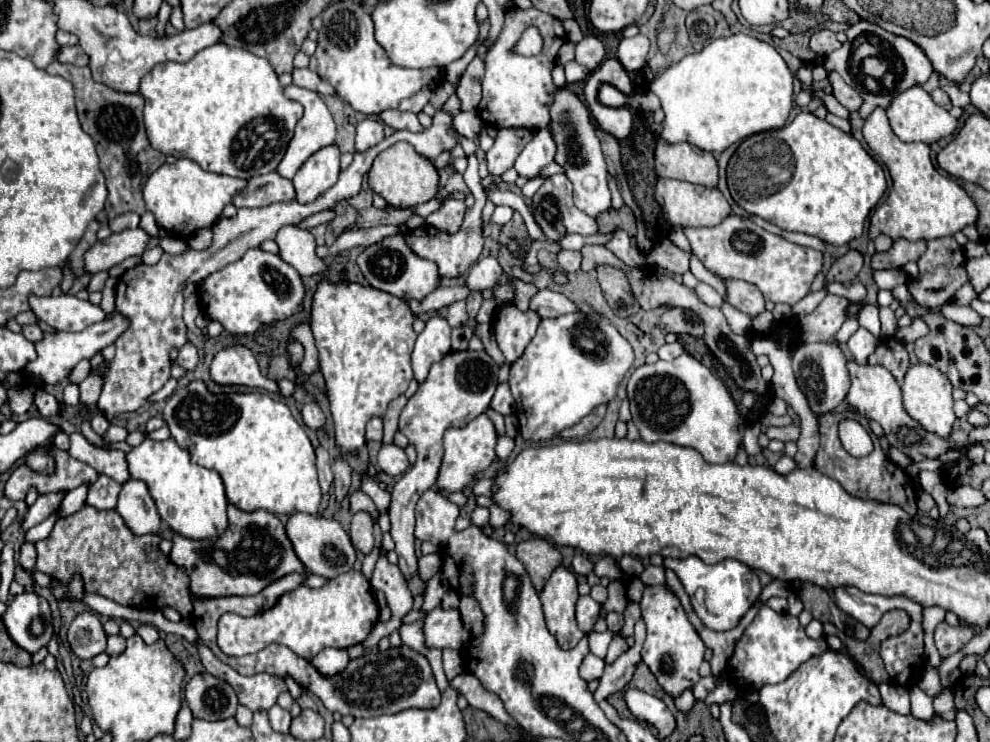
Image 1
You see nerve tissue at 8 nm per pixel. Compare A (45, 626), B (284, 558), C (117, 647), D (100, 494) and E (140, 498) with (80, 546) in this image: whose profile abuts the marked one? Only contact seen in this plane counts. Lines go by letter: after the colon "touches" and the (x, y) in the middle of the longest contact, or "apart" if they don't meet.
A: apart
B: touches (186, 573)
C: apart
D: touches (99, 508)
E: touches (130, 528)

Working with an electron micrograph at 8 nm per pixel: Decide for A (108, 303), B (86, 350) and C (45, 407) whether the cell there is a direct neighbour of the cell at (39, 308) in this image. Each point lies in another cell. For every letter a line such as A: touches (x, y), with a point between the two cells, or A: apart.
A: touches (103, 310)
B: touches (82, 329)
C: apart

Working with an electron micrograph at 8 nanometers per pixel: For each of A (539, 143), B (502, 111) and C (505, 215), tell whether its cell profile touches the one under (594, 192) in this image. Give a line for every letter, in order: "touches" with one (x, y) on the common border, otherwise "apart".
A: touches (555, 144)
B: touches (550, 107)
C: apart

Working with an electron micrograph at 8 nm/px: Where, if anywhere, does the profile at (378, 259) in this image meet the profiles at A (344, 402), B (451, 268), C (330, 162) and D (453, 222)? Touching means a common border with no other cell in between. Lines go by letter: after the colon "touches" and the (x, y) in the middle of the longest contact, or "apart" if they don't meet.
A: touches (387, 292)
B: touches (421, 256)
C: apart
D: apart

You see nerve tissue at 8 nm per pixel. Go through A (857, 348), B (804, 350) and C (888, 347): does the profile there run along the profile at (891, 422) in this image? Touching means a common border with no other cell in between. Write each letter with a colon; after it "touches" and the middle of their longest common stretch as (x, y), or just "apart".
A: touches (856, 360)
B: touches (849, 377)
C: touches (885, 368)

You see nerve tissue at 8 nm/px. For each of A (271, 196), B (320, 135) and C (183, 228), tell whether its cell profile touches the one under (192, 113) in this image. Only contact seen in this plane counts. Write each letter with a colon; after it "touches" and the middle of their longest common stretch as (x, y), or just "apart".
A: touches (261, 174)
B: touches (294, 127)
C: touches (209, 170)

